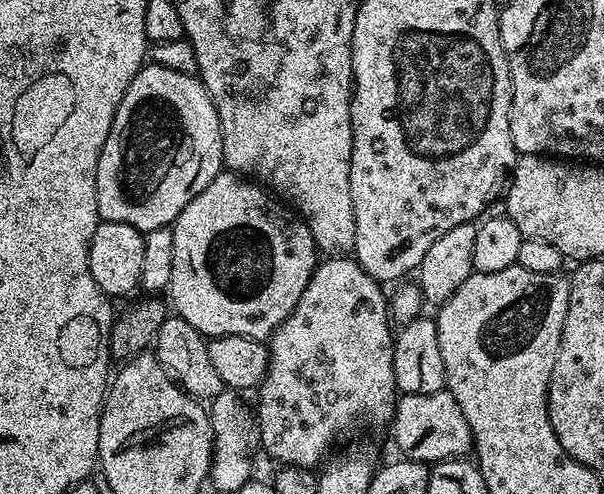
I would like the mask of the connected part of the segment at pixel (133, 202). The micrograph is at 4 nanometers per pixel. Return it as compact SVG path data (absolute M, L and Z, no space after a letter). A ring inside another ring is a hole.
M149 62L140 68L119 102L115 122L97 163L97 215L102 221L123 222L142 234L173 225L183 206L198 196L223 171L221 119L208 90L197 76L179 74Z

